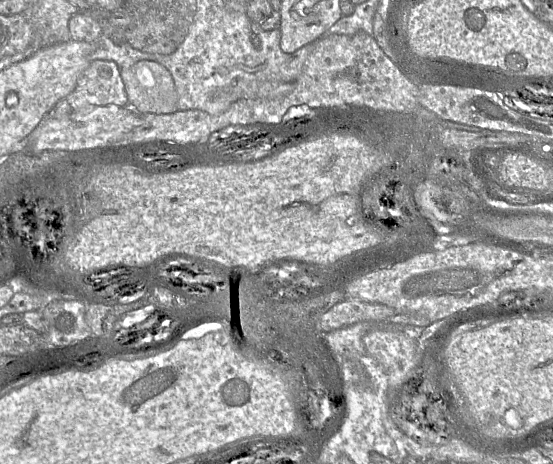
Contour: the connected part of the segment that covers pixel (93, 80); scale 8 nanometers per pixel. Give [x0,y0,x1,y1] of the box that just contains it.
[50,59,128,117]

